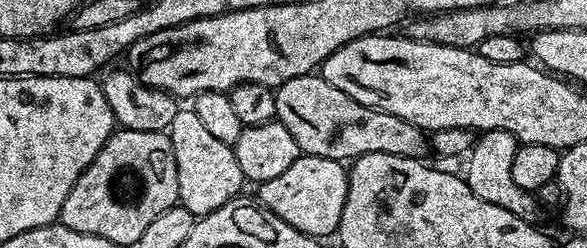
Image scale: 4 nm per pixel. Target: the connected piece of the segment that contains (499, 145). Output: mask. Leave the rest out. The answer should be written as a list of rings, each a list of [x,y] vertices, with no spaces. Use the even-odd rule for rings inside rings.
[[[505,130],[483,131],[469,151],[468,172],[465,172],[464,178],[468,187],[479,199],[486,200],[490,204],[497,204],[500,208],[506,208],[519,219],[537,225],[542,222],[541,219],[546,213],[543,203],[535,193],[520,188],[512,178],[511,165],[519,145],[516,137]]]

